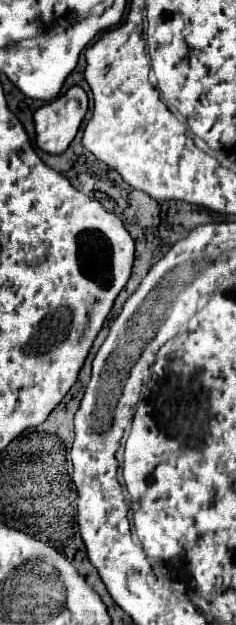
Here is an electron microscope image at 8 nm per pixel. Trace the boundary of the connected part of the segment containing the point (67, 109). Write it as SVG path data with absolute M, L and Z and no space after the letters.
M73 85L57 99L45 103L35 111L37 147L47 153L63 153L75 139L75 133L89 109L87 93Z

